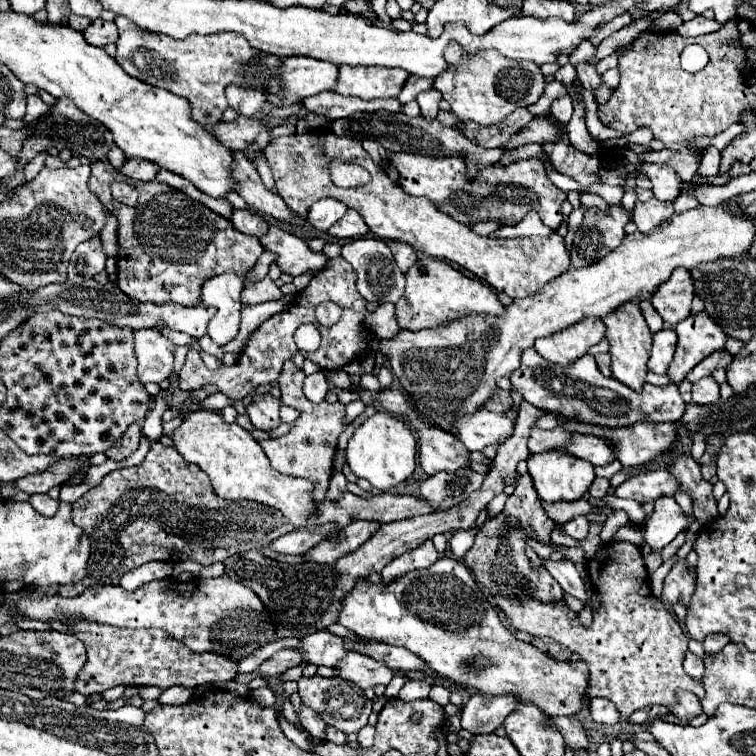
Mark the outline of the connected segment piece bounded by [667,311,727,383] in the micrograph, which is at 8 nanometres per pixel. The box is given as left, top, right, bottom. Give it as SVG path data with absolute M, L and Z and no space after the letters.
M703 311L681 321L675 327L675 331L677 331L677 351L667 371L667 377L673 383L681 383L685 375L693 369L693 365L697 365L713 351L723 349L727 341L721 327Z

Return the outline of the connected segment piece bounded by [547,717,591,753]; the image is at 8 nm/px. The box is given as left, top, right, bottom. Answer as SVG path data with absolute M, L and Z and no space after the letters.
M553 717L547 721L547 725L553 725L563 735L565 747L571 749L573 753L587 751L591 747L583 723L577 721L575 717Z

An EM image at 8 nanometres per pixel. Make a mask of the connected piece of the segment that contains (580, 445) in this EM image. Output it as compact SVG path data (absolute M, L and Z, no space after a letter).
M579 433L573 435L573 443L569 443L569 447L561 447L561 453L569 453L577 459L589 461L591 465L607 465L615 459L613 447L605 439Z

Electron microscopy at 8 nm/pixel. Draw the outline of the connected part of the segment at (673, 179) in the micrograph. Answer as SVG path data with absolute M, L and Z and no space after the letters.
M643 163L637 167L643 175L647 175L653 183L653 193L659 201L675 201L681 193L681 177L673 171L673 167L665 165L653 165L653 163Z

